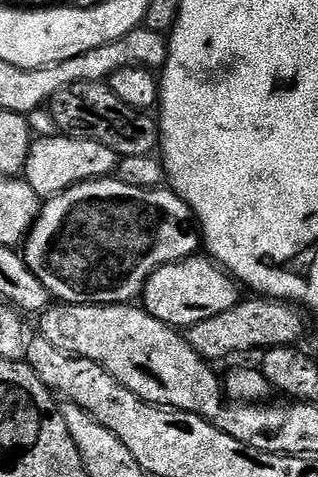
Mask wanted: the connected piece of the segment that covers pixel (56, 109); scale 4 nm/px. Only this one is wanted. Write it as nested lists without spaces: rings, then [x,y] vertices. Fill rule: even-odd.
[[[80,80],[56,92],[47,105],[53,115],[58,133],[83,138],[91,142],[103,142],[117,157],[131,155],[152,156],[159,148],[159,124],[152,115],[119,102],[109,89],[108,83],[95,80]]]

